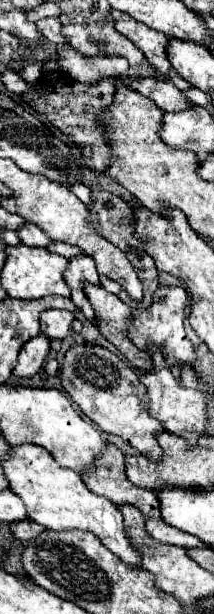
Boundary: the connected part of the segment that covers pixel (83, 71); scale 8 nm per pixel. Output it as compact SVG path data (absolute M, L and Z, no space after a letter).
M72 47L60 51L60 59L58 59L62 71L72 77L78 79L78 83L98 83L100 79L116 79L122 81L122 77L128 77L128 67L126 67L126 59L122 57L82 57L78 51L74 51Z

